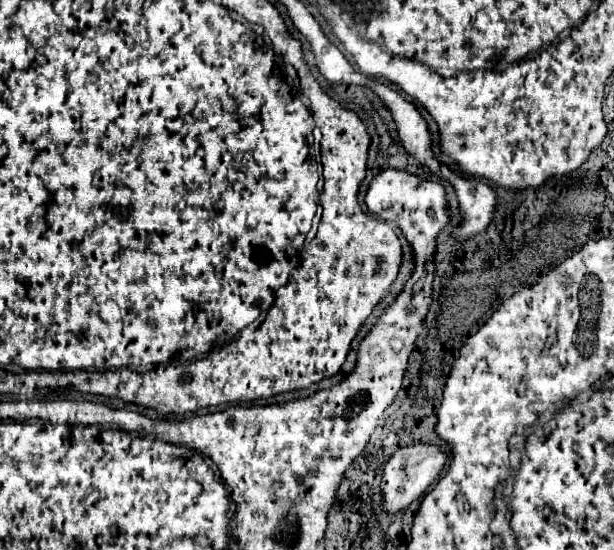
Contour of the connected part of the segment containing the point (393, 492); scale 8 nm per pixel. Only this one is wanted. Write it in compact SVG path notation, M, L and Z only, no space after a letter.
M414 444L400 448L384 466L384 476L382 476L382 492L384 492L384 508L388 512L398 512L412 504L442 472L444 464L448 460L448 454L434 444Z

